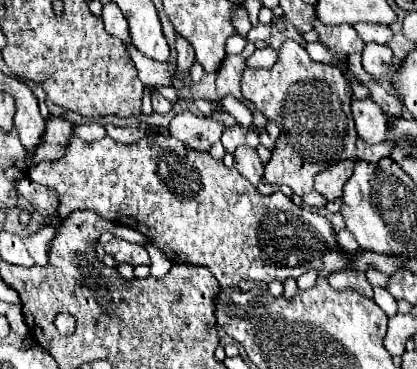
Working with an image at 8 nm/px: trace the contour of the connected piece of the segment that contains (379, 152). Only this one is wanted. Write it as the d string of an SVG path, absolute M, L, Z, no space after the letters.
M292 39L284 41L274 67L244 71L242 95L252 101L266 119L280 127L276 151L266 165L264 179L268 183L288 185L312 209L326 205L326 199L314 189L314 177L320 171L344 159L378 163L382 157L390 157L396 147L396 141L372 145L358 137L350 111L352 87L344 81L344 75L334 65L312 61L306 49Z

